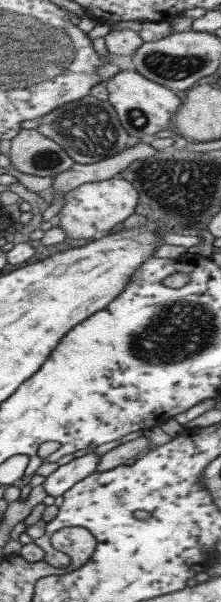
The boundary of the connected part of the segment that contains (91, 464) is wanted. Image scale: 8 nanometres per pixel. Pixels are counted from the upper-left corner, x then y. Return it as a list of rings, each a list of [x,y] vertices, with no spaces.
[[[94,452],[74,458],[69,463],[59,466],[51,475],[48,475],[42,487],[44,487],[47,495],[59,497],[78,481],[93,474],[99,462],[100,455]]]

